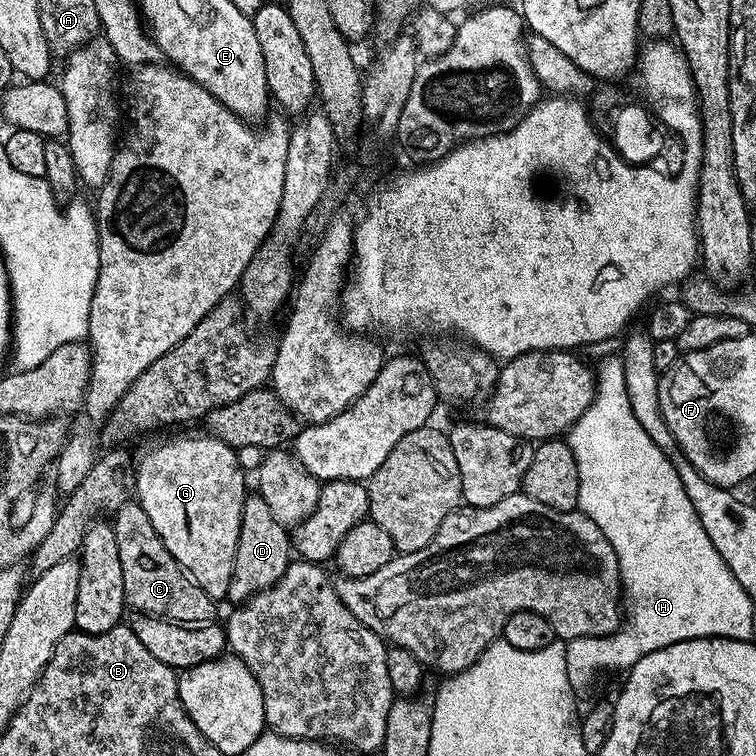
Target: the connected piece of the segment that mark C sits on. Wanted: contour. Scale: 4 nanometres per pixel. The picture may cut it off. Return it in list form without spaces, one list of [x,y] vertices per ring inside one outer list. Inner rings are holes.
[[[138,502],[122,505],[111,521],[114,538],[118,542],[118,559],[122,562],[122,586],[124,599],[129,609],[146,616],[158,616],[181,626],[203,626],[213,619],[218,608],[192,581],[192,577],[172,557],[162,542],[154,522],[146,518],[146,510]]]

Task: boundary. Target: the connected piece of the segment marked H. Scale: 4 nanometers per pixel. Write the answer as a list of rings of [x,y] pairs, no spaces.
[[[614,354],[614,356],[606,357],[601,362],[600,369],[598,367],[595,369],[594,375],[596,378],[596,396],[592,399],[592,405],[582,414],[582,418],[578,418],[578,422],[567,433],[566,439],[568,445],[572,447],[574,462],[578,462],[579,511],[590,517],[598,526],[598,530],[602,530],[602,534],[606,534],[606,538],[618,558],[622,604],[626,609],[626,622],[621,623],[620,627],[615,632],[610,633],[609,636],[583,636],[565,643],[566,678],[570,678],[572,691],[577,694],[583,694],[591,686],[596,672],[621,671],[620,673],[623,673],[625,670],[632,668],[634,662],[638,662],[638,658],[646,658],[646,654],[654,654],[654,650],[662,650],[666,646],[674,646],[674,642],[686,642],[694,638],[706,638],[707,636],[721,636],[722,638],[746,641],[753,639],[752,608],[754,608],[754,601],[748,597],[746,590],[738,582],[738,578],[734,578],[734,574],[726,566],[722,554],[718,554],[714,542],[710,542],[710,534],[706,534],[706,530],[702,530],[702,522],[698,518],[690,498],[686,498],[686,490],[678,478],[676,468],[672,465],[670,457],[652,441],[650,434],[646,434],[646,430],[642,430],[642,426],[638,426],[638,418],[634,418],[634,414],[630,410],[630,402],[626,398],[626,378],[622,370],[620,356]]]

